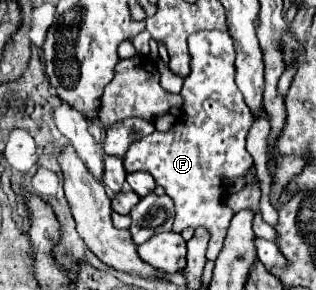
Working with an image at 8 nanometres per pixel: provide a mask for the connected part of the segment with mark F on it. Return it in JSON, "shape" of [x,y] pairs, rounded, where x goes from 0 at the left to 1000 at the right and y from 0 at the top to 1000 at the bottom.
{"shape":[[[623,110],[598,124],[598,172],[604,172],[604,248],[579,283],[573,331],[585,345],[579,359],[579,393],[560,407],[560,421],[528,448],[528,455],[484,455],[446,483],[427,483],[396,545],[396,586],[402,593],[434,593],[434,586],[465,586],[503,641],[516,641],[522,669],[547,690],[554,703],[554,766],[547,766],[547,800],[579,800],[585,786],[655,786],[668,821],[661,821],[661,862],[655,883],[661,897],[687,897],[706,828],[718,814],[725,766],[737,752],[737,724],[706,703],[706,683],[731,641],[731,628],[756,607],[775,607],[782,586],[801,566],[794,531],[775,517],[775,469],[782,448],[801,428],[801,393],[788,366],[769,345],[769,324],[756,317],[744,290],[744,172],[737,172],[737,138],[725,110]]]}

